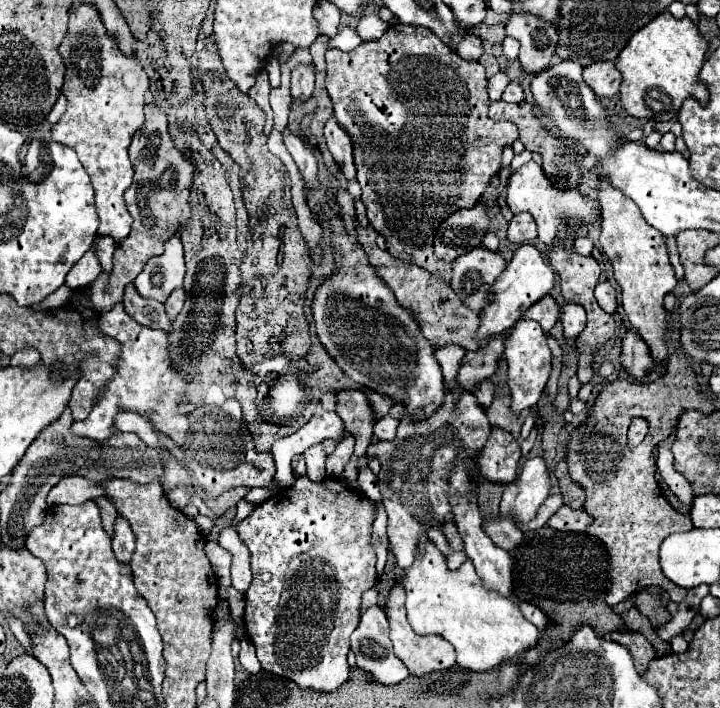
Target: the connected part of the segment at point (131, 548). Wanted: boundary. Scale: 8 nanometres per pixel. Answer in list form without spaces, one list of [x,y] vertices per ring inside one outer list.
[[[117,519],[115,523],[115,535],[113,535],[113,551],[119,563],[129,565],[131,555],[135,553],[135,537],[131,533],[131,527],[127,525],[127,521]]]

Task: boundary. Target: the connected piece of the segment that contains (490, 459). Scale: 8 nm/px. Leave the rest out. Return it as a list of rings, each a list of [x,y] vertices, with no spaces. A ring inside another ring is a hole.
[[[493,427],[491,437],[487,439],[487,449],[479,457],[479,469],[485,479],[507,485],[517,477],[517,465],[521,459],[519,443],[511,433]]]

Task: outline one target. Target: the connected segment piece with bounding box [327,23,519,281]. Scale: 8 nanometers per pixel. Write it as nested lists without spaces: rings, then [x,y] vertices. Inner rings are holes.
[[[397,23],[397,25],[391,25],[381,39],[363,41],[357,49],[353,49],[349,53],[345,53],[341,49],[335,49],[335,47],[327,49],[327,91],[329,91],[329,97],[331,97],[333,107],[335,107],[337,123],[341,125],[341,129],[345,129],[345,133],[353,141],[353,159],[355,159],[355,167],[357,167],[357,181],[363,189],[361,199],[367,207],[369,223],[373,225],[373,229],[377,233],[381,233],[387,239],[387,251],[391,255],[395,255],[399,259],[415,261],[415,263],[419,263],[419,267],[423,267],[431,273],[437,273],[439,277],[449,281],[451,279],[451,265],[433,257],[435,229],[441,225],[441,221],[445,221],[457,209],[473,207],[479,201],[479,197],[483,195],[489,179],[499,171],[503,149],[519,137],[519,131],[511,121],[491,121],[489,119],[489,115],[487,115],[489,95],[487,95],[485,69],[477,61],[465,61],[457,53],[451,53],[451,49],[447,49],[429,29],[419,29],[419,27],[413,27],[413,25]]]

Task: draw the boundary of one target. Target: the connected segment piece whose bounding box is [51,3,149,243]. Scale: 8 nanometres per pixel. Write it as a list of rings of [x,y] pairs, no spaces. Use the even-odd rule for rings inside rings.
[[[91,5],[71,7],[67,37],[59,49],[67,67],[61,89],[67,97],[67,111],[51,125],[51,137],[79,155],[95,189],[99,231],[119,243],[127,237],[131,225],[131,215],[123,199],[133,179],[133,163],[127,157],[127,149],[131,137],[143,125],[143,95],[149,89],[149,79],[137,57],[129,59],[119,51]]]

